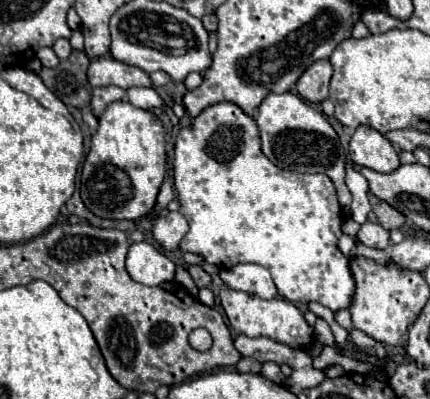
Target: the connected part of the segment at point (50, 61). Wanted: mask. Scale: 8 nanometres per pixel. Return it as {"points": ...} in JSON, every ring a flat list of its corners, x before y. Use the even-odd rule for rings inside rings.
{"points":[[50,47,40,49,40,51,36,53,36,57,42,61,42,65,44,65,44,67,52,67,52,69,54,69,54,67,60,63,60,59,56,57,56,53,54,53]]}

